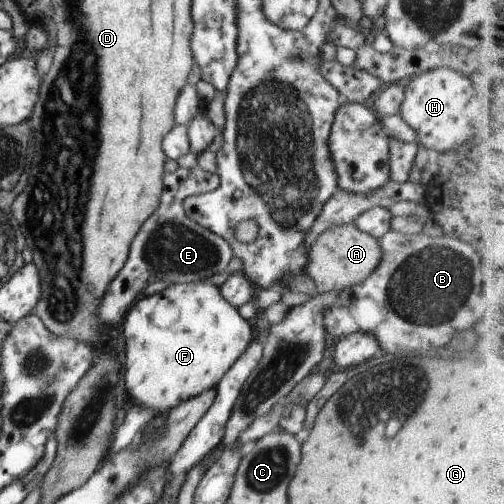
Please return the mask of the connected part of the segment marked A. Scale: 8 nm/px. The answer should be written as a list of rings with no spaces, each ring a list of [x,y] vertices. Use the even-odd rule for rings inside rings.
[[[354,224],[340,225],[323,232],[309,248],[306,274],[316,284],[317,294],[340,291],[349,286],[362,284],[382,260],[382,248],[377,238],[362,232]]]

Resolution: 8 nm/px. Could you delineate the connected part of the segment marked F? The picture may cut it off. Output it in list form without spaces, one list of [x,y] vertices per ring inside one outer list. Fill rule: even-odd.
[[[207,281],[171,284],[160,294],[138,298],[126,313],[122,327],[126,336],[124,394],[126,398],[132,396],[132,402],[156,408],[158,412],[174,410],[178,404],[216,388],[255,339],[253,323],[240,316],[238,309],[222,298],[218,286]]]

